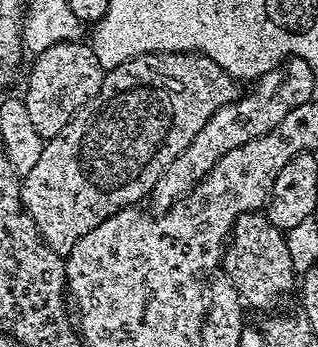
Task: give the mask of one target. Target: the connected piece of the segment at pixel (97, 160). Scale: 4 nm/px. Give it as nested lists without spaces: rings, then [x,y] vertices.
[[[146,52],[106,73],[94,101],[44,143],[41,158],[37,158],[33,170],[22,177],[19,197],[23,200],[23,211],[33,218],[43,241],[53,251],[66,254],[89,230],[101,226],[105,218],[143,202],[139,200],[146,201],[155,189],[157,178],[169,170],[169,162],[201,134],[201,126],[205,126],[221,106],[239,99],[239,87],[238,79],[221,70],[213,58],[199,52]]]

